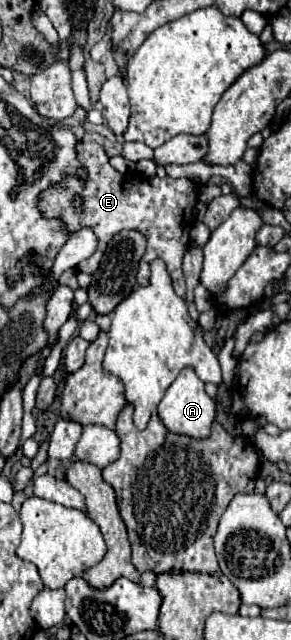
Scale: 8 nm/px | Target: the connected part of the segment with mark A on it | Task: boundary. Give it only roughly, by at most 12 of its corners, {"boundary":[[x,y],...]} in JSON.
{"boundary":[[184,368],[158,416],[168,432],[208,438],[216,404]]}

